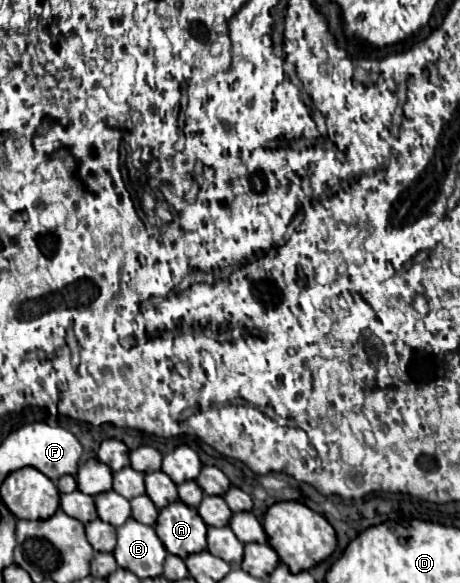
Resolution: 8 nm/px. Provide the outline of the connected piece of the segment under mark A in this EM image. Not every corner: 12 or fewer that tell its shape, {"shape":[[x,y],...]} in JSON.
{"shape":[[182,501],[164,507],[154,529],[182,559],[206,549],[206,523]]}

